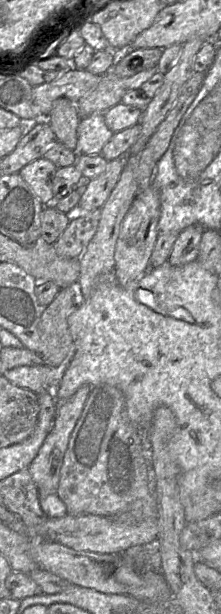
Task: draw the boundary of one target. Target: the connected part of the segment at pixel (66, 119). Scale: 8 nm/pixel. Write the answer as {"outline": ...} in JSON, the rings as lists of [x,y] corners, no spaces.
{"outline":[[[67,97],[57,98],[47,116],[56,140],[72,150],[76,150],[80,119],[81,115],[75,102]]]}

